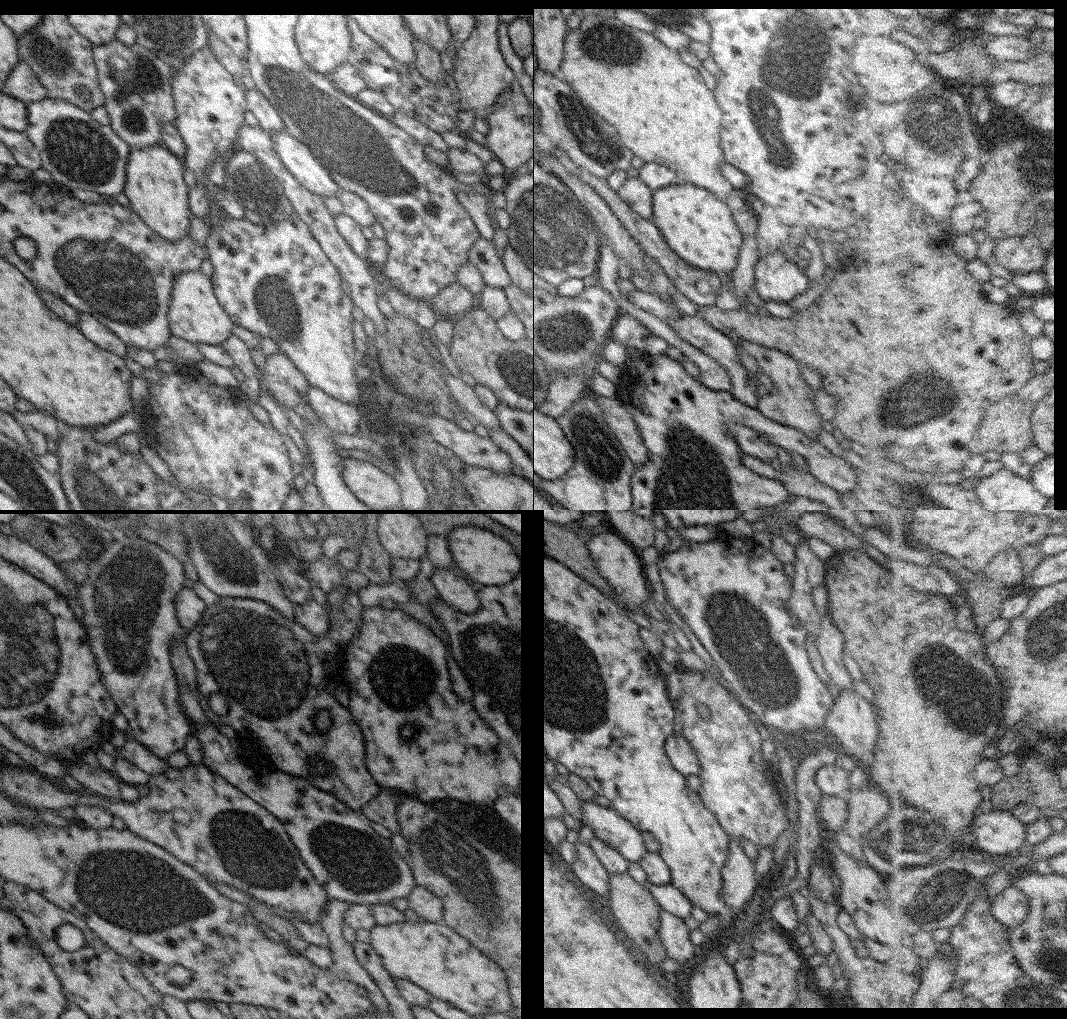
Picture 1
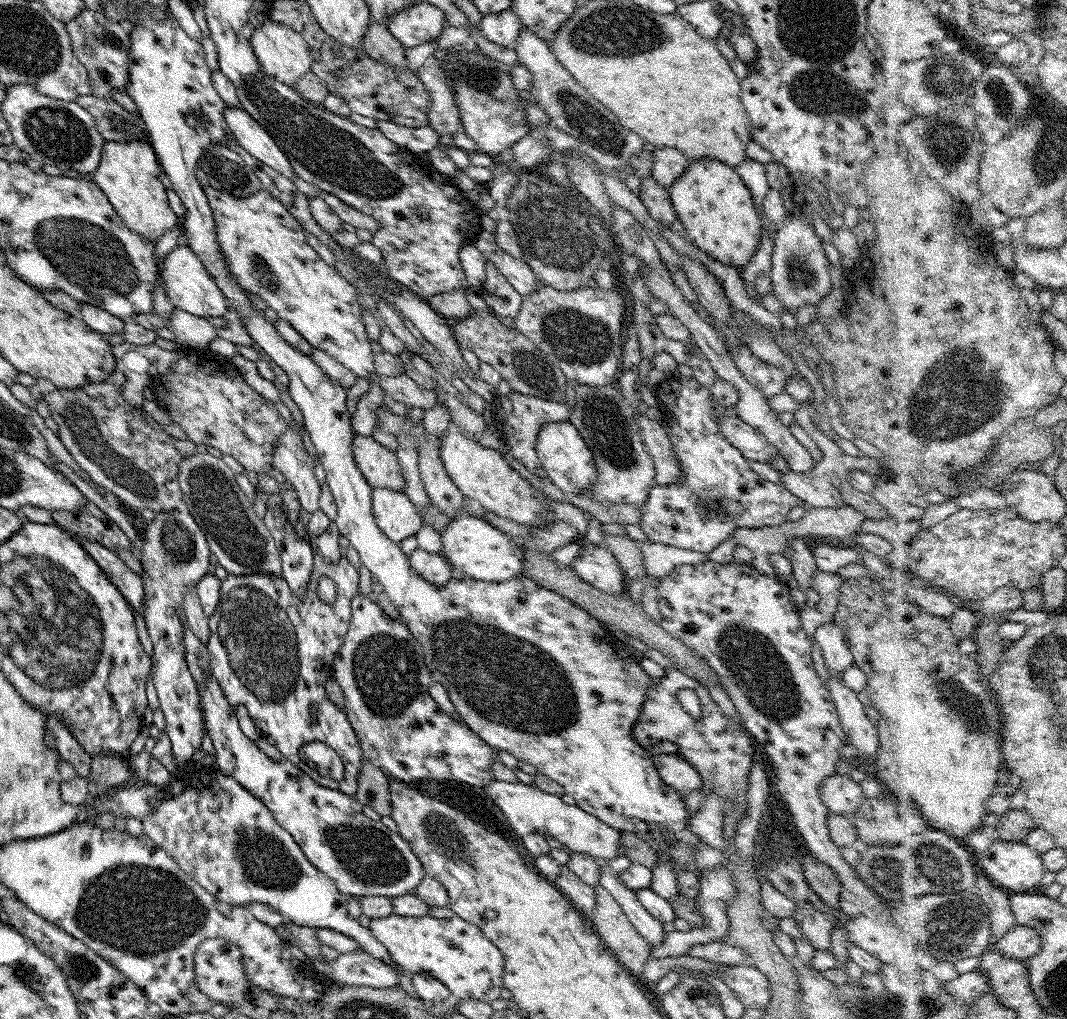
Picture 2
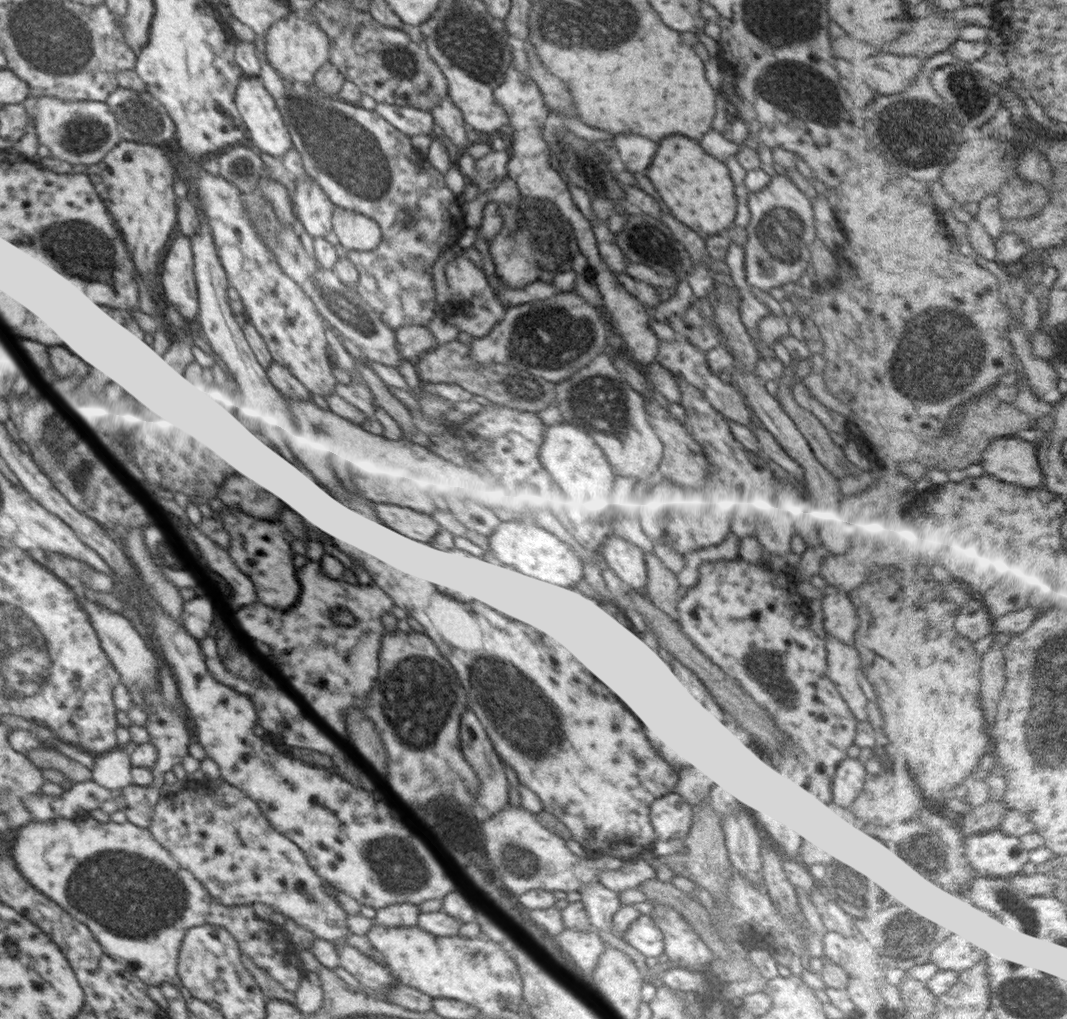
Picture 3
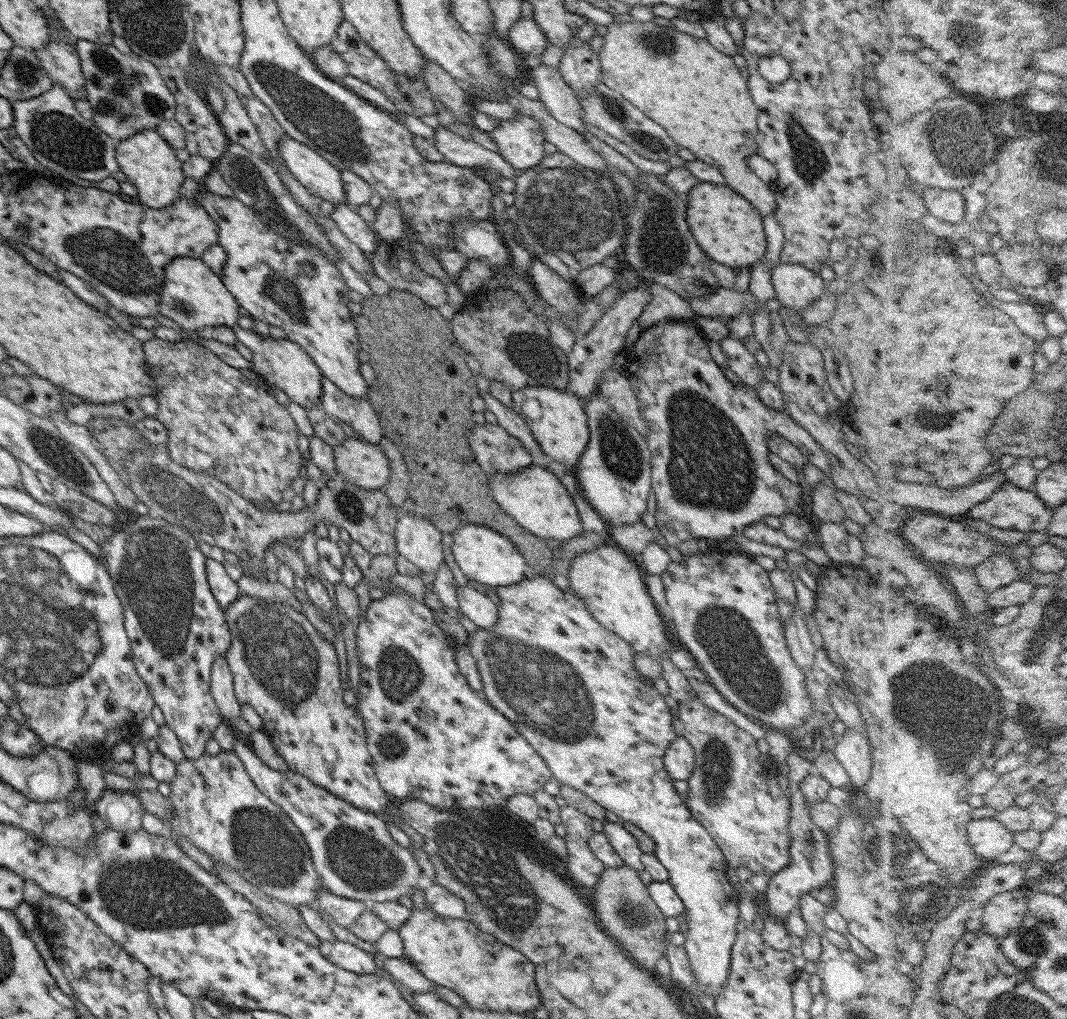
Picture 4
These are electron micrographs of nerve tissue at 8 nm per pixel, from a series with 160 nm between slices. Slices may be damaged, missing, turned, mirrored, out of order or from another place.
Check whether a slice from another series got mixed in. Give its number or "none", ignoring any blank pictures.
none

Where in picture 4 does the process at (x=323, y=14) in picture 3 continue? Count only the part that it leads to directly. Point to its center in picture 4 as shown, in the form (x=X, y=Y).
(x=408, y=94)

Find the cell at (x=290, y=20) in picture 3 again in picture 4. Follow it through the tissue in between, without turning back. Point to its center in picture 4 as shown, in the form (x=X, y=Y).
(x=313, y=15)

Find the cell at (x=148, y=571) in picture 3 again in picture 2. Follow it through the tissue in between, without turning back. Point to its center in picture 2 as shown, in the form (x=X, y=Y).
(x=196, y=617)

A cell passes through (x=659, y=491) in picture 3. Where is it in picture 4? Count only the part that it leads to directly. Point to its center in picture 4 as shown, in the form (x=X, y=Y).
(x=708, y=443)

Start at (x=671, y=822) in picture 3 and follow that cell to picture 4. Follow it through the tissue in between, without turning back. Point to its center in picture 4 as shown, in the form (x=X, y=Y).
(x=680, y=757)

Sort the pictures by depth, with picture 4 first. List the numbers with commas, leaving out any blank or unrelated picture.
4, 1, 2, 3

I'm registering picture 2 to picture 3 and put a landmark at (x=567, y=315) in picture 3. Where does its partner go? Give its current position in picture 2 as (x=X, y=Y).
(x=584, y=321)

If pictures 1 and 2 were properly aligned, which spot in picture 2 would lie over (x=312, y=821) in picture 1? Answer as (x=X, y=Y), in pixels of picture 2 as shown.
(x=315, y=818)

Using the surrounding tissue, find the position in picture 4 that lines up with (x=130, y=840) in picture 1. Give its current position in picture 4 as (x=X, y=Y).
(x=146, y=837)

